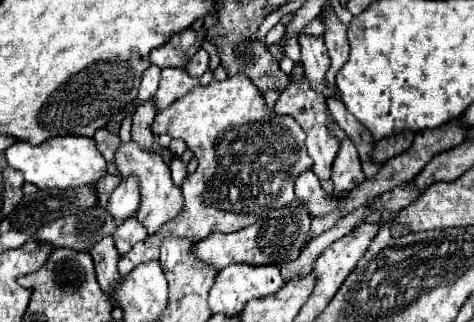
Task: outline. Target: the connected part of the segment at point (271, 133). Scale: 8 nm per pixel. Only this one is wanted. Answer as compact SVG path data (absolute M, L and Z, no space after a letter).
M235 74L221 82L213 80L207 86L195 86L181 100L175 100L171 106L155 114L151 132L157 136L169 134L171 138L185 140L199 160L199 166L195 174L189 174L185 178L185 184L181 186L185 198L183 210L173 220L165 222L155 236L147 236L145 240L137 242L129 254L121 256L117 264L121 276L127 276L135 266L143 262L159 260L159 246L163 238L179 236L189 238L195 244L213 232L237 232L249 224L263 220L271 210L283 208L285 204L289 204L289 200L295 200L293 180L313 164L313 160L309 160L305 152L305 132L301 130L301 126L291 116L281 116L279 122L279 116L267 108L263 94L245 74Z

